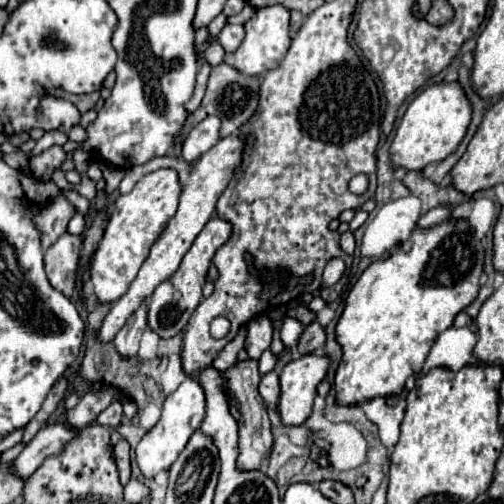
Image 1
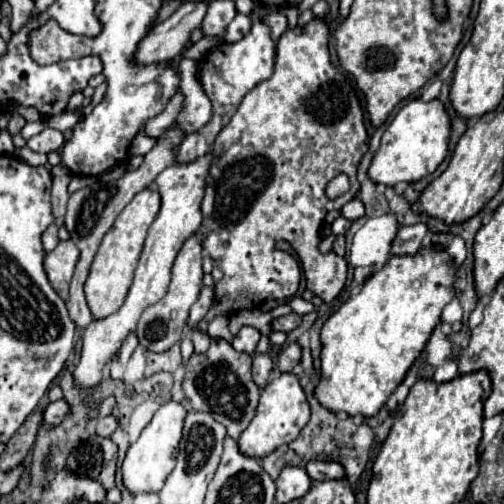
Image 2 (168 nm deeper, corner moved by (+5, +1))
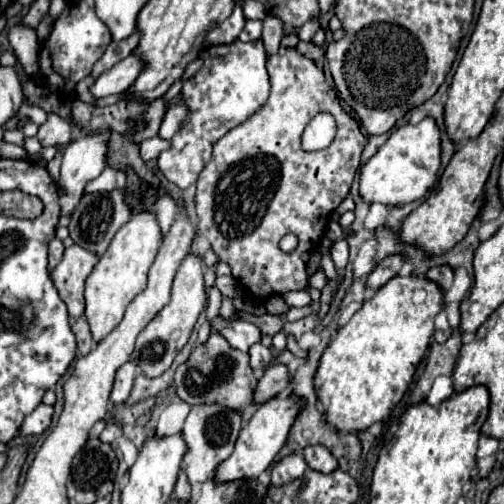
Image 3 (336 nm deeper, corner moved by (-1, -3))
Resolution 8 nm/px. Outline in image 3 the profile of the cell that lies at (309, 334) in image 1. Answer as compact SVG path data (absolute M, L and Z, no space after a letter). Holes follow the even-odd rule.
M283 364L269 366L263 372L263 378L257 380L257 386L255 386L255 404L263 404L263 402L275 398L287 386L289 386L289 370L287 370L287 366L283 366Z

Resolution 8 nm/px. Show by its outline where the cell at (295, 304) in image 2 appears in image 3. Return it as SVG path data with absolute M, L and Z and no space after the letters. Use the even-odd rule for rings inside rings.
M299 290L299 292L287 292L281 296L285 300L287 306L307 306L311 304L311 296L307 290Z

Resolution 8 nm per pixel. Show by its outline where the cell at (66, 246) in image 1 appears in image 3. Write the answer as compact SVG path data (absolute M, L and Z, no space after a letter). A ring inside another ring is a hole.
M73 244L71 248L65 250L63 260L51 272L51 280L59 292L59 298L67 304L69 320L79 318L85 310L83 286L97 260L99 260L97 254Z

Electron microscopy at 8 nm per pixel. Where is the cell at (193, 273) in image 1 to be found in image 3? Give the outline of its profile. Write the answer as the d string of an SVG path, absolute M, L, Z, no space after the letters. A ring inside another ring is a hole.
M191 254L183 260L183 264L179 266L177 276L173 280L173 290L171 290L169 304L139 334L131 360L139 366L143 376L147 376L147 378L161 376L171 366L171 362L175 360L177 352L187 344L189 334L191 334L199 314L203 312L205 304L207 304L207 294L205 294L205 286L203 286L203 270L201 270L201 266L203 266L203 262L197 256L191 256Z

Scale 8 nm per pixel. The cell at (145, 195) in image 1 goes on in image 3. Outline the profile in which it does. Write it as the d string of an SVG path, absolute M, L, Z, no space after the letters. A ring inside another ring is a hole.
M153 212L133 214L131 220L113 236L107 252L99 258L85 284L85 318L91 326L91 336L95 342L101 342L121 322L127 304L139 292L143 292L143 286L147 284L147 272L155 260L159 244L161 232Z

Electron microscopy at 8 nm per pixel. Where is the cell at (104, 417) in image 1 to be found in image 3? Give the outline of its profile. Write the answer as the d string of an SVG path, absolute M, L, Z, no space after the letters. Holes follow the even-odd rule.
M107 424L107 426L105 426L105 430L101 432L99 440L101 440L101 442L105 442L105 444L111 444L115 438L121 438L121 436L123 436L121 426L117 426L117 424Z

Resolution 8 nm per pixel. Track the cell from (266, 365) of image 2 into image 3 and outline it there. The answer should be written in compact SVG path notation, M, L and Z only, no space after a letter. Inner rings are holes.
M257 342L255 346L251 346L249 356L251 356L251 368L255 370L255 374L257 374L257 376L261 376L261 374L263 374L263 370L265 370L265 368L271 364L271 360L273 360L271 350L269 350L269 348L265 348L261 342Z

